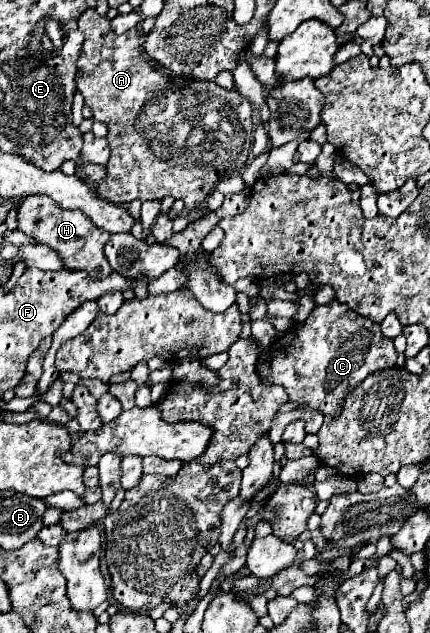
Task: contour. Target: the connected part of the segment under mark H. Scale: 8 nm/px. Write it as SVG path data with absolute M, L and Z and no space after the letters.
M27 196L17 210L17 218L21 232L33 236L41 244L49 244L49 248L65 256L65 268L85 270L89 272L89 276L97 276L97 278L105 278L113 272L113 268L109 266L103 254L103 248L109 242L111 234L105 232L103 228L97 228L83 212L65 210L49 196Z

